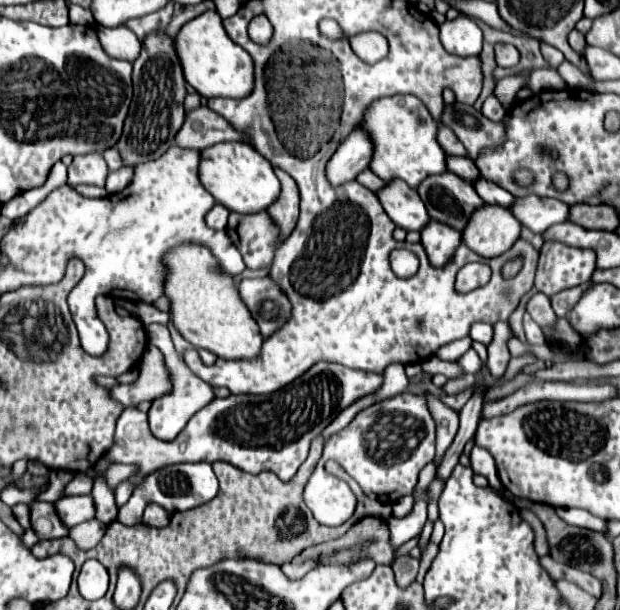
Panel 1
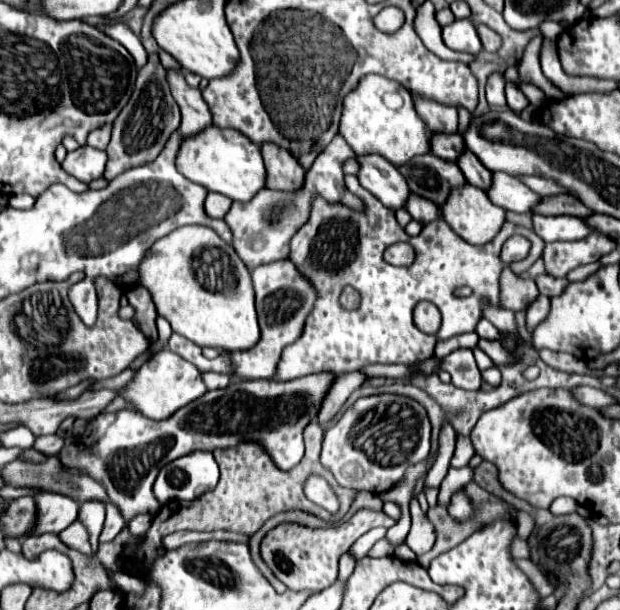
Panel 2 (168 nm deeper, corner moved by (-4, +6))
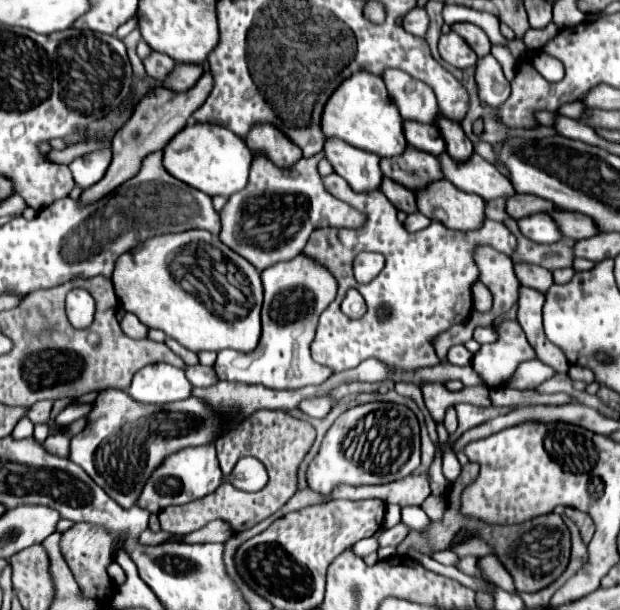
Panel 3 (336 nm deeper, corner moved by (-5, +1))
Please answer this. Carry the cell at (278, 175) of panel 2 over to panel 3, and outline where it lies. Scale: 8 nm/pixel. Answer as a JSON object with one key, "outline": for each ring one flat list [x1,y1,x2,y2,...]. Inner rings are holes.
{"outline":[[254,124,246,134,246,144,252,152,264,150,278,168,290,168,302,156,302,150,274,124]]}

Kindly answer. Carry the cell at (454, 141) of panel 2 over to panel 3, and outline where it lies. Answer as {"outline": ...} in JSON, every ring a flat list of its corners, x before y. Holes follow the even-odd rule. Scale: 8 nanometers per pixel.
{"outline":[[404,120,404,134,410,146,430,152,434,156,440,156,440,152,444,152,446,148,440,132,432,128,432,124,418,124,416,120]]}

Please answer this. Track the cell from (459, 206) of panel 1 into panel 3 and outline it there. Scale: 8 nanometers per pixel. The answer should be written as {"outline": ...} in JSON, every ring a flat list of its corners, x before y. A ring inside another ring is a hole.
{"outline":[[408,146,400,156,380,158,380,168,384,176,410,190,420,190,426,184,444,178,438,158,428,152,416,150,414,146]]}

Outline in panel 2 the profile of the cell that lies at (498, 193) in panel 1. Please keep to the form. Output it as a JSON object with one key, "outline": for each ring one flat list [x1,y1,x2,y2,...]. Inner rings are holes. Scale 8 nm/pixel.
{"outline":[[465,149,465,155,461,155,461,163,457,163,461,167,461,171,465,171,465,179,469,179,469,185,479,187,483,191,487,191,493,183,493,173,481,165,481,161]]}

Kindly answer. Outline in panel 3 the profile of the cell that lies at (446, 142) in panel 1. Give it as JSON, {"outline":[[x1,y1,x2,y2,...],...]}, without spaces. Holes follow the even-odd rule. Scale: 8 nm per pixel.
{"outline":[[386,68,380,78,384,80,388,96,404,120,434,124,438,118,438,104,434,100,434,92,430,92,426,84,396,68]]}

